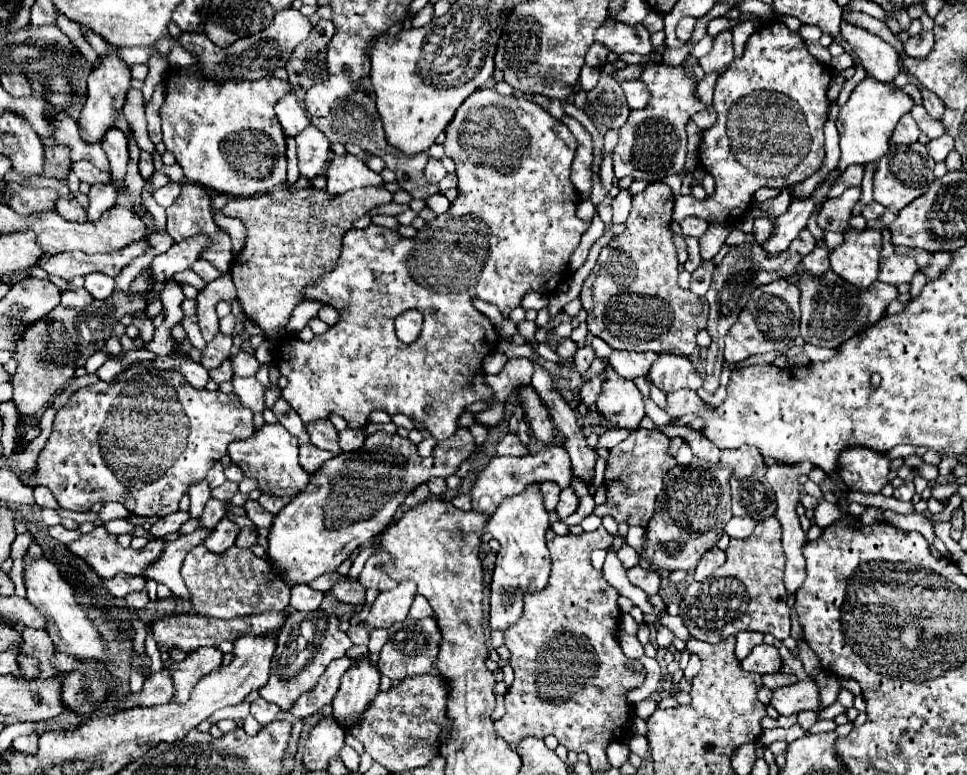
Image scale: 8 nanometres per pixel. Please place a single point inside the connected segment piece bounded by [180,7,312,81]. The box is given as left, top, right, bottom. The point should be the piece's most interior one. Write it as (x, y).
(258, 55)

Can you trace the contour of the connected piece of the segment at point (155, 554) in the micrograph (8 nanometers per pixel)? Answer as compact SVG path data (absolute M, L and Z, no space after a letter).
M96 527L96 529L92 529L90 533L80 535L80 539L68 543L66 549L68 549L72 555L76 555L76 557L80 557L82 561L86 561L86 563L94 569L94 573L96 573L98 577L110 579L110 577L114 577L118 571L124 571L124 573L128 573L128 575L140 575L144 567L148 567L152 561L156 561L156 559L160 557L162 545L164 545L164 539L156 539L156 541L148 541L146 547L140 549L140 551L136 551L136 549L122 549L122 547L118 545L116 535L108 533L104 527Z

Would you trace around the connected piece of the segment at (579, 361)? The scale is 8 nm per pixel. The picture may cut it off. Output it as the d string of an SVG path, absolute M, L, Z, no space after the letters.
M590 345L580 347L580 349L578 349L578 353L574 355L574 367L576 367L576 371L578 371L580 375L584 375L584 373L588 371L588 367L590 367L592 359L594 359L594 349L592 349Z

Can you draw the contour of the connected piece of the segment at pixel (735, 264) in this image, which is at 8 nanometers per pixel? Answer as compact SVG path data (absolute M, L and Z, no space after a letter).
M806 229L802 231L794 243L788 247L788 251L784 251L784 255L776 255L776 257L766 257L764 249L758 245L758 243L744 243L740 245L746 249L746 253L728 253L722 263L716 267L714 275L712 275L712 283L710 283L710 289L706 293L706 301L710 305L710 317L708 317L708 335L712 337L712 343L708 347L708 357L706 357L706 373L704 373L704 389L708 393L716 393L716 389L720 387L720 373L722 373L722 363L724 363L724 357L722 357L722 351L724 351L724 335L728 333L728 329L734 325L734 321L738 319L740 311L744 309L746 305L746 297L758 289L758 285L766 285L766 283L772 283L776 279L788 279L788 277L794 277L798 267L800 267L800 261L806 253L810 253L814 247L816 247L816 239L814 235Z

